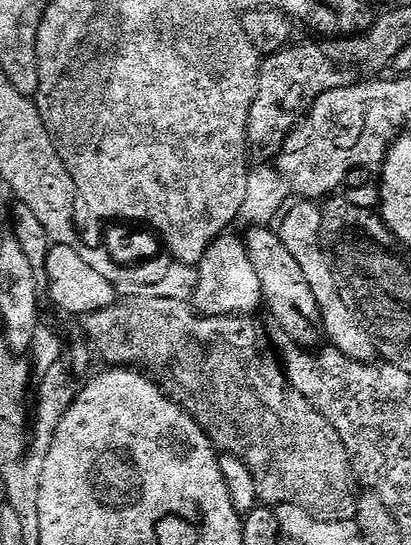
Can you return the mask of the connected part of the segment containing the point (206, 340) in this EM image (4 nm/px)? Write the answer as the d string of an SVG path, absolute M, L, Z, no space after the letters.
M152 295L146 297L125 297L113 302L112 305L103 307L94 313L84 314L85 333L89 336L87 341L88 348L99 358L105 360L104 364L109 367L132 367L145 374L149 380L153 381L171 400L199 427L203 429L209 437L209 442L213 444L214 449L222 454L237 457L251 471L255 479L257 496L266 506L276 507L279 505L294 505L303 507L312 517L318 517L320 521L351 521L357 515L357 497L353 493L355 486L355 474L352 465L349 463L349 456L345 450L345 444L341 442L341 437L335 431L331 423L320 411L313 408L313 405L299 391L295 391L289 384L284 372L282 362L279 357L273 354L273 349L269 346L269 337L265 334L265 329L256 320L253 315L234 315L231 317L203 317L196 312L189 301L180 301L179 299L159 299Z

